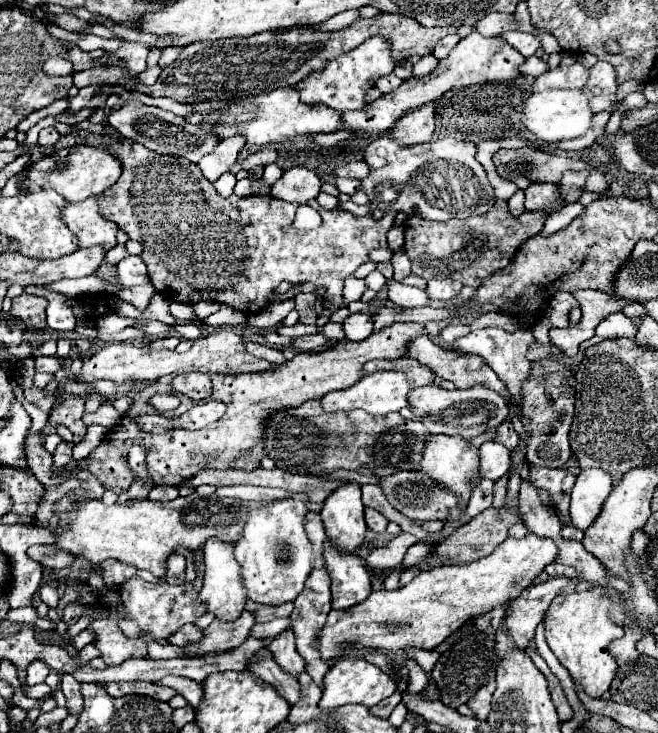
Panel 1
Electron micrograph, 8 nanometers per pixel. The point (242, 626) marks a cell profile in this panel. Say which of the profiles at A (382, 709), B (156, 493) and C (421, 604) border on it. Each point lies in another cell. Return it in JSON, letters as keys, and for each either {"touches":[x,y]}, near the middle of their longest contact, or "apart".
{"A":"apart","B":"apart","C":"apart"}

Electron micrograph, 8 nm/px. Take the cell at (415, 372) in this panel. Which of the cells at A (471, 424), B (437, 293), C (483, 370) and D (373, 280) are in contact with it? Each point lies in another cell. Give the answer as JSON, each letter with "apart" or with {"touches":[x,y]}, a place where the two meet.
{"A":{"touches":[422,386]},"B":"apart","C":{"touches":[423,363]},"D":"apart"}

